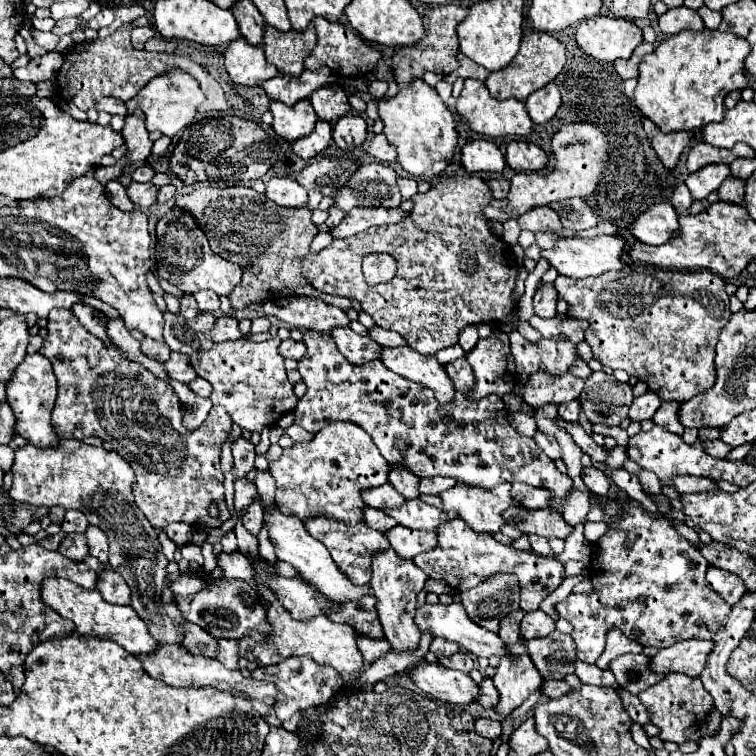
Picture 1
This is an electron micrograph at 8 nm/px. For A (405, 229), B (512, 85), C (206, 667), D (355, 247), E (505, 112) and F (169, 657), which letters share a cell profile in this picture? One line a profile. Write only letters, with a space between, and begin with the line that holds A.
A D
B
C F
E

